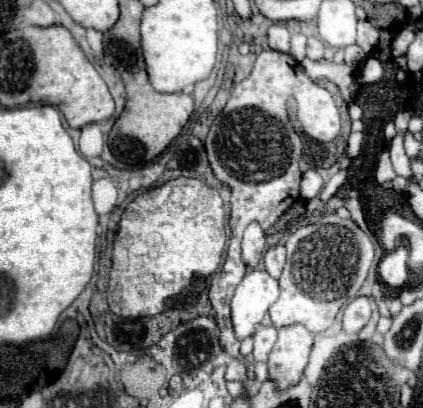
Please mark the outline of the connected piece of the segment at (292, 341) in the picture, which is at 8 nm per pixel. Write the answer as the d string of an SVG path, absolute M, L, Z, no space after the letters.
M304 325L278 329L278 341L268 357L268 373L280 387L294 385L308 363L314 335Z

